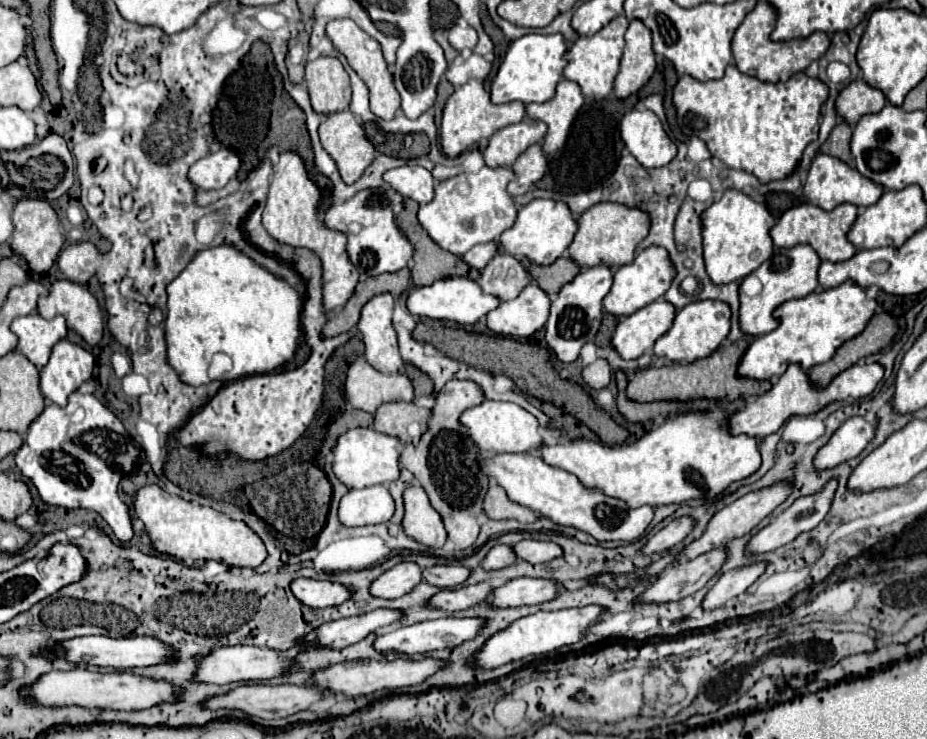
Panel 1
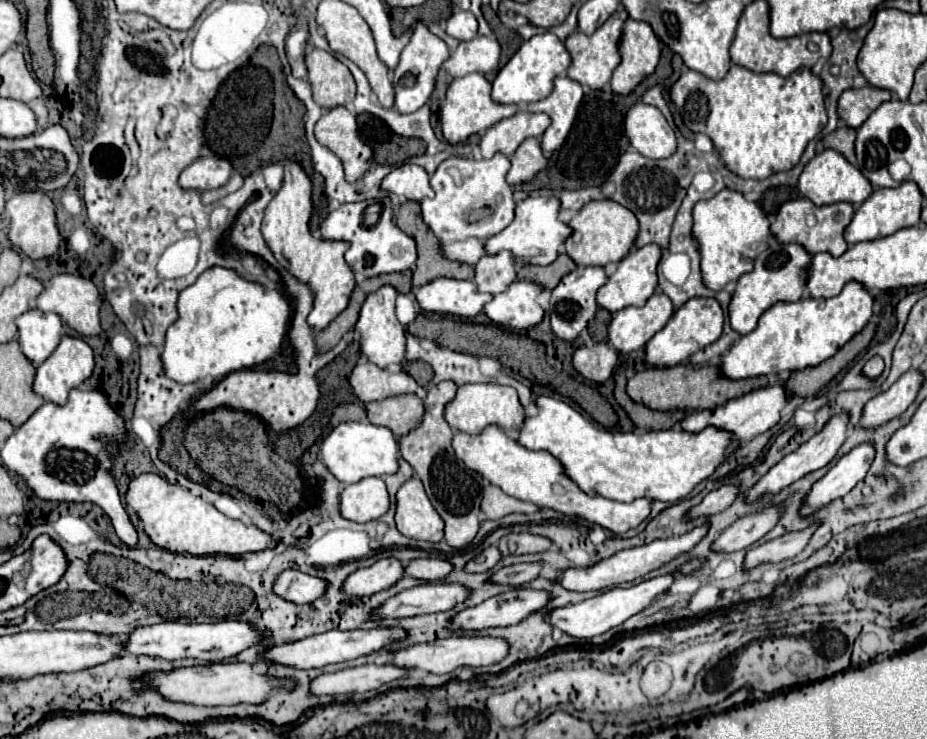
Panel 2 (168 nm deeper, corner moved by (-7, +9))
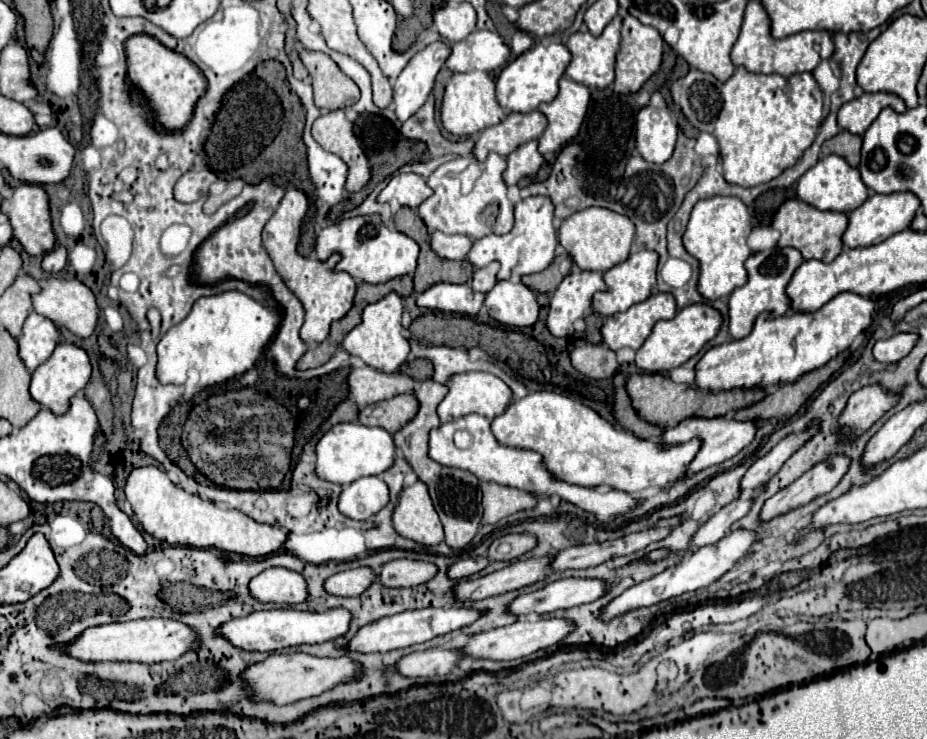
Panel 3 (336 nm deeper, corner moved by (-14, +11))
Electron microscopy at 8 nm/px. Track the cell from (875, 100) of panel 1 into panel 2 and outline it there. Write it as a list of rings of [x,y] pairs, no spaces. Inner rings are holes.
[[[871,84],[863,88],[849,88],[841,94],[837,112],[847,122],[847,126],[859,128],[877,106],[881,106],[891,98],[893,98],[893,92]]]

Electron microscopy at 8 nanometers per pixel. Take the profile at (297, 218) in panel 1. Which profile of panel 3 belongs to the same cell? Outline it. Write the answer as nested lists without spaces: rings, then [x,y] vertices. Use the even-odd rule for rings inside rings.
[[[296,188],[286,190],[276,212],[272,214],[272,218],[266,222],[266,226],[262,230],[262,244],[270,256],[276,272],[288,286],[288,290],[292,294],[296,294],[296,298],[304,306],[306,314],[304,314],[300,338],[306,344],[320,344],[328,336],[330,324],[334,320],[344,318],[346,312],[352,308],[354,294],[356,294],[356,282],[346,272],[334,272],[334,264],[338,262],[336,254],[330,256],[326,262],[320,262],[320,260],[304,258],[296,252],[298,238],[300,238],[300,222],[302,222],[306,210],[308,210],[308,198],[304,196],[304,192],[300,192]]]

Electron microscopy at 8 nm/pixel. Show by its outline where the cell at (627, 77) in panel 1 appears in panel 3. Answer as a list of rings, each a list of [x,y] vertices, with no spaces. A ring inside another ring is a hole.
[[[626,14],[622,24],[622,40],[620,40],[620,52],[616,56],[616,82],[614,92],[618,94],[632,94],[642,88],[642,84],[660,68],[662,62],[662,36],[656,32],[656,28],[640,24],[634,16]]]

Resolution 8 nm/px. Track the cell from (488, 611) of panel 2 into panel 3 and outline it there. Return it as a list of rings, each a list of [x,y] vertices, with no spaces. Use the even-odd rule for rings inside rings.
[[[562,578],[550,582],[542,590],[522,594],[510,604],[510,612],[516,616],[526,616],[530,612],[546,614],[554,610],[564,610],[580,604],[594,602],[610,590],[610,584],[602,578]]]

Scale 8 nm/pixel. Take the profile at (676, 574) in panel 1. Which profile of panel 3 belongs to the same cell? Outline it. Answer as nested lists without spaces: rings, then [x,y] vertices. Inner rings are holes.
[[[830,456],[824,462],[814,464],[806,474],[802,474],[796,482],[792,482],[788,488],[774,494],[770,500],[766,500],[760,518],[772,520],[774,516],[780,516],[784,512],[790,512],[792,508],[804,506],[810,500],[814,500],[820,494],[830,492],[842,476],[848,472],[850,456]]]

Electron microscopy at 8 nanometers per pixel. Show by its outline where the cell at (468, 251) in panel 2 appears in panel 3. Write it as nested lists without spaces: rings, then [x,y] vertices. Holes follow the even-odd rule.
[[[430,232],[430,248],[446,260],[464,260],[472,248],[472,240],[460,234],[444,234],[444,232]]]

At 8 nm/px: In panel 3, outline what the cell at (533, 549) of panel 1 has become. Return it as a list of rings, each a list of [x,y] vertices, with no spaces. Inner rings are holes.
[[[506,534],[490,544],[488,558],[512,562],[512,560],[520,558],[522,554],[530,552],[534,546],[536,546],[536,538],[530,534]]]

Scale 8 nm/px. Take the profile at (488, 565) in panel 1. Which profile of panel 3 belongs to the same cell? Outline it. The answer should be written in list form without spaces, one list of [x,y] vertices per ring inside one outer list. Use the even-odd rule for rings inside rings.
[[[462,558],[462,560],[456,560],[452,566],[448,566],[448,578],[452,580],[462,580],[462,578],[468,578],[476,572],[480,572],[482,568],[486,568],[488,564],[488,558]]]

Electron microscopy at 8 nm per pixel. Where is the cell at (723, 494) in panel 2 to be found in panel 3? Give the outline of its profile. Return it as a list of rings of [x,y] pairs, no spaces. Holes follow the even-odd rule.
[[[816,420],[816,424],[810,424],[804,432],[788,434],[786,438],[782,438],[766,456],[758,458],[748,468],[748,472],[742,478],[742,490],[750,492],[750,490],[756,490],[762,484],[766,484],[782,468],[782,464],[818,432],[818,428],[820,428],[820,422]]]

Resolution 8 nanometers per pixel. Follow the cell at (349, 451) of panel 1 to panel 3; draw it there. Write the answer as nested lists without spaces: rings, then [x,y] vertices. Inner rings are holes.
[[[360,422],[332,426],[316,444],[316,476],[334,484],[350,484],[362,476],[378,476],[394,464],[394,440],[384,428],[368,428]]]

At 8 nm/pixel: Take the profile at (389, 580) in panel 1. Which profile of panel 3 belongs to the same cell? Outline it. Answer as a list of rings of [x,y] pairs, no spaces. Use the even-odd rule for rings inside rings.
[[[366,566],[344,570],[330,576],[324,582],[324,590],[332,596],[360,596],[374,582],[374,578],[376,574]]]

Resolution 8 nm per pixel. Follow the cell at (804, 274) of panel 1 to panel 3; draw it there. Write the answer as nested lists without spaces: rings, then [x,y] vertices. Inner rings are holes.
[[[772,248],[752,254],[744,264],[748,270],[748,282],[736,288],[728,300],[728,330],[734,340],[742,340],[750,334],[754,320],[758,314],[768,312],[770,316],[784,316],[788,312],[788,296],[786,286],[794,274],[794,270],[802,264],[802,254],[796,248]]]

